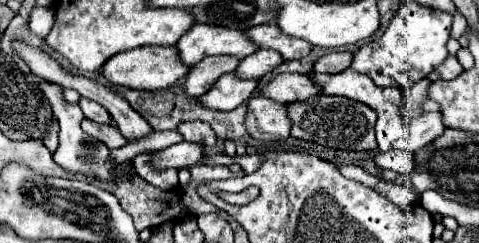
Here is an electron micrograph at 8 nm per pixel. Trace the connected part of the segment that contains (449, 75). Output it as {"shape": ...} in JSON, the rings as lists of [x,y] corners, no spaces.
{"shape":[[[449,56],[437,70],[435,74],[441,78],[441,80],[453,80],[455,76],[459,76],[463,72],[463,66],[459,64],[457,56]]]}

